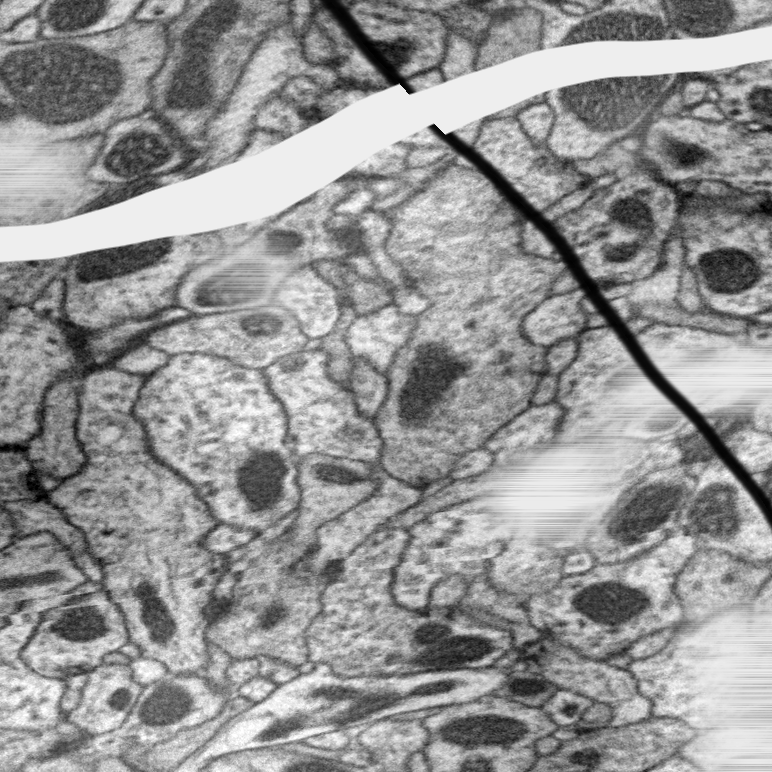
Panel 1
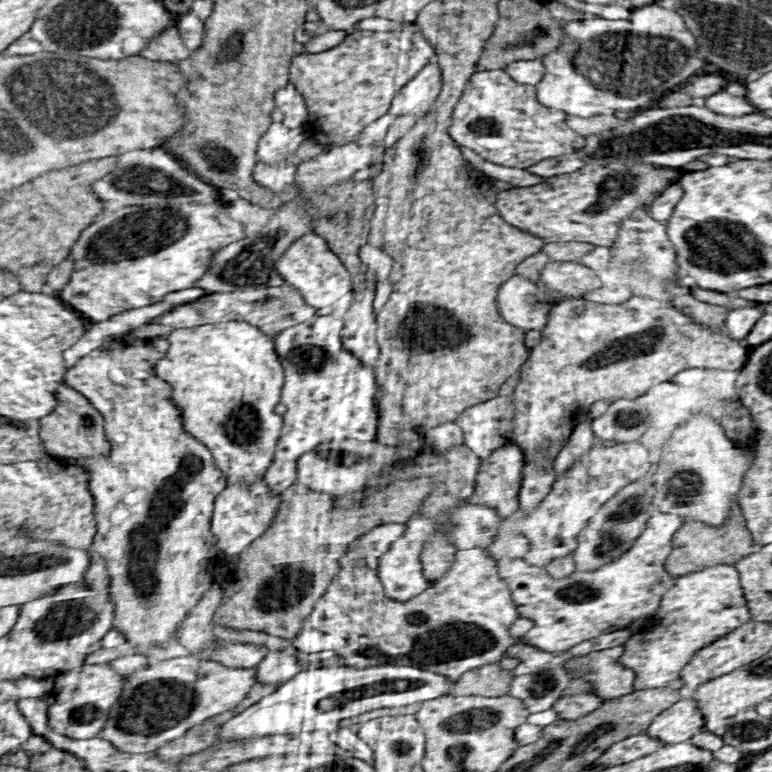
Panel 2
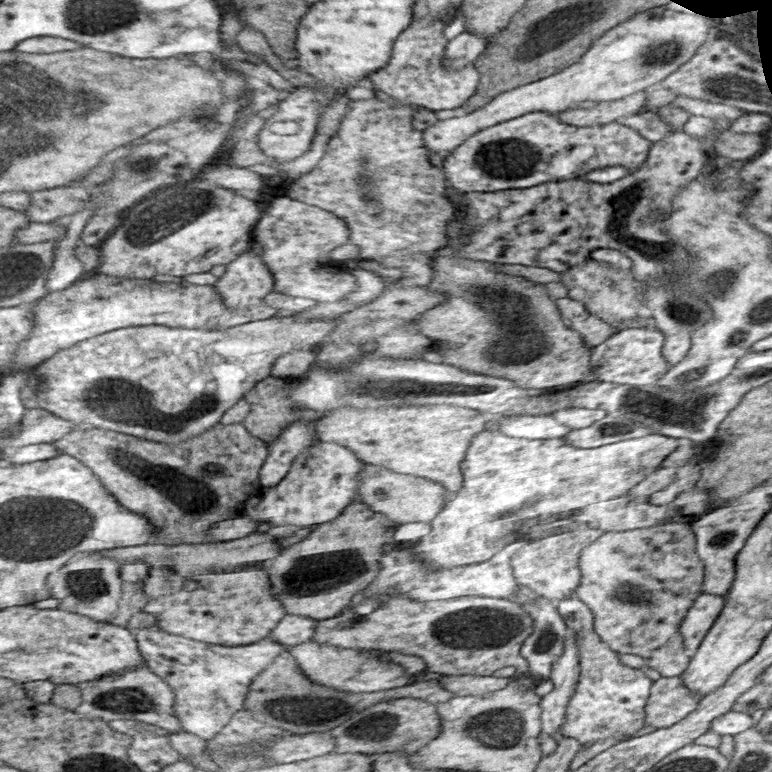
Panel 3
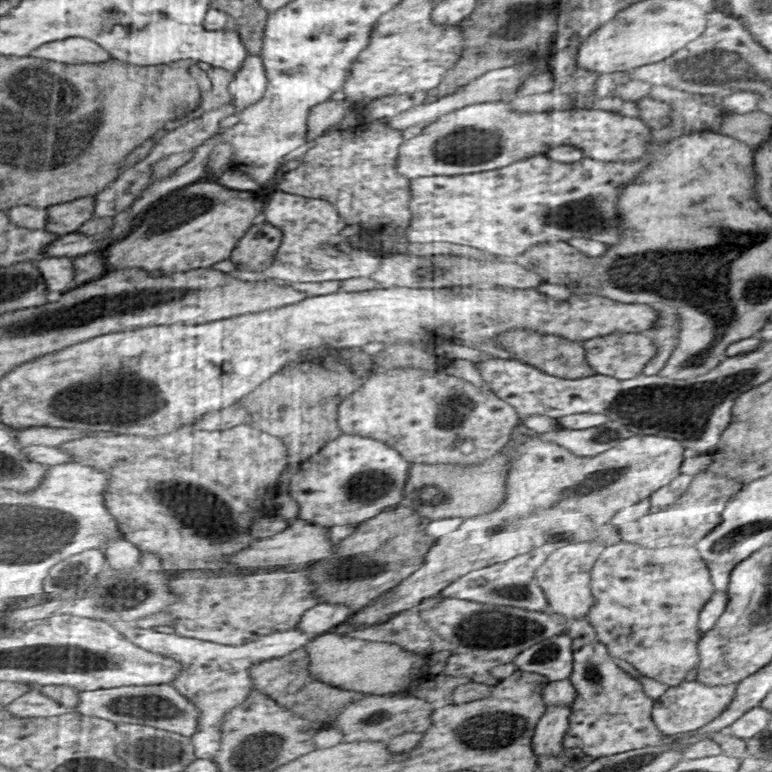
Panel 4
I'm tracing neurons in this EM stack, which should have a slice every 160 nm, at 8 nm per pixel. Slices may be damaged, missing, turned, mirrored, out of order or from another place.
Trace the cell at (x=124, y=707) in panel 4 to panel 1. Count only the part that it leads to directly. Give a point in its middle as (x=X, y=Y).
(x=112, y=692)

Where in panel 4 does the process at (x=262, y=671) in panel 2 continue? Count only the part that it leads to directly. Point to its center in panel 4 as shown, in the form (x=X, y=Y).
(x=321, y=619)

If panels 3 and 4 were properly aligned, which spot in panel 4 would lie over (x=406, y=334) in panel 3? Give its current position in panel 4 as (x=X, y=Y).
(x=402, y=317)

